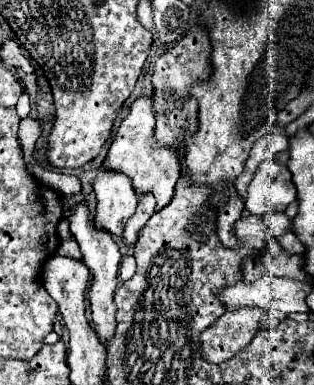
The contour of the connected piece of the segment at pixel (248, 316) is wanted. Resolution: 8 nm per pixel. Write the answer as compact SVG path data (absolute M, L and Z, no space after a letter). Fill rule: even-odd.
M241 307L239 311L225 311L215 325L201 335L203 357L209 363L223 363L237 355L257 331L257 321L263 317L263 309Z

